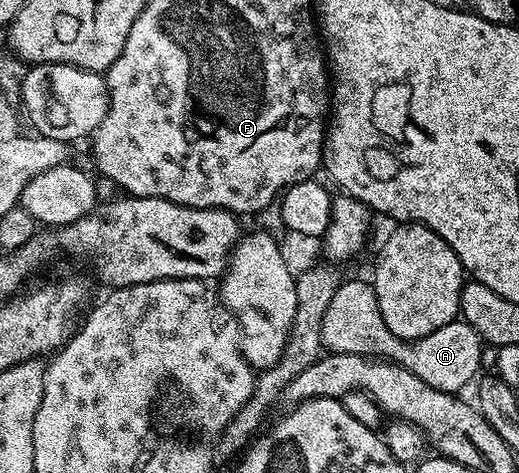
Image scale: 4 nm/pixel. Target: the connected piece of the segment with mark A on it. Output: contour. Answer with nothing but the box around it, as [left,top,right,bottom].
[320,278,486,393]

